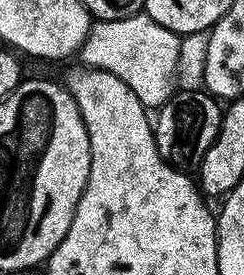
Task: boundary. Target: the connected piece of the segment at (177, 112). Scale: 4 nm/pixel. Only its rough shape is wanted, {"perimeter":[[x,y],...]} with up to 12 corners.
{"perimeter":[[201,93],[170,97],[152,120],[165,162],[200,168],[223,107]]}

